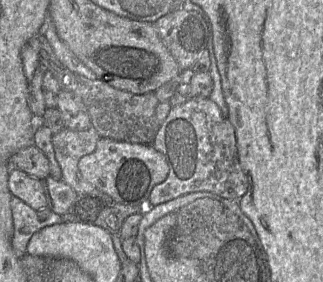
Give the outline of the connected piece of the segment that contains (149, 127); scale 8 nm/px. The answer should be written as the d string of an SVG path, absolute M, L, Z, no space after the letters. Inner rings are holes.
M41 32L29 40L29 44L39 55L41 64L45 65L60 83L61 89L71 91L79 96L89 112L92 126L100 137L130 143L152 144L161 125L156 118L159 104L155 93L133 94L112 87L103 80L90 80L66 68L56 57L47 38Z

